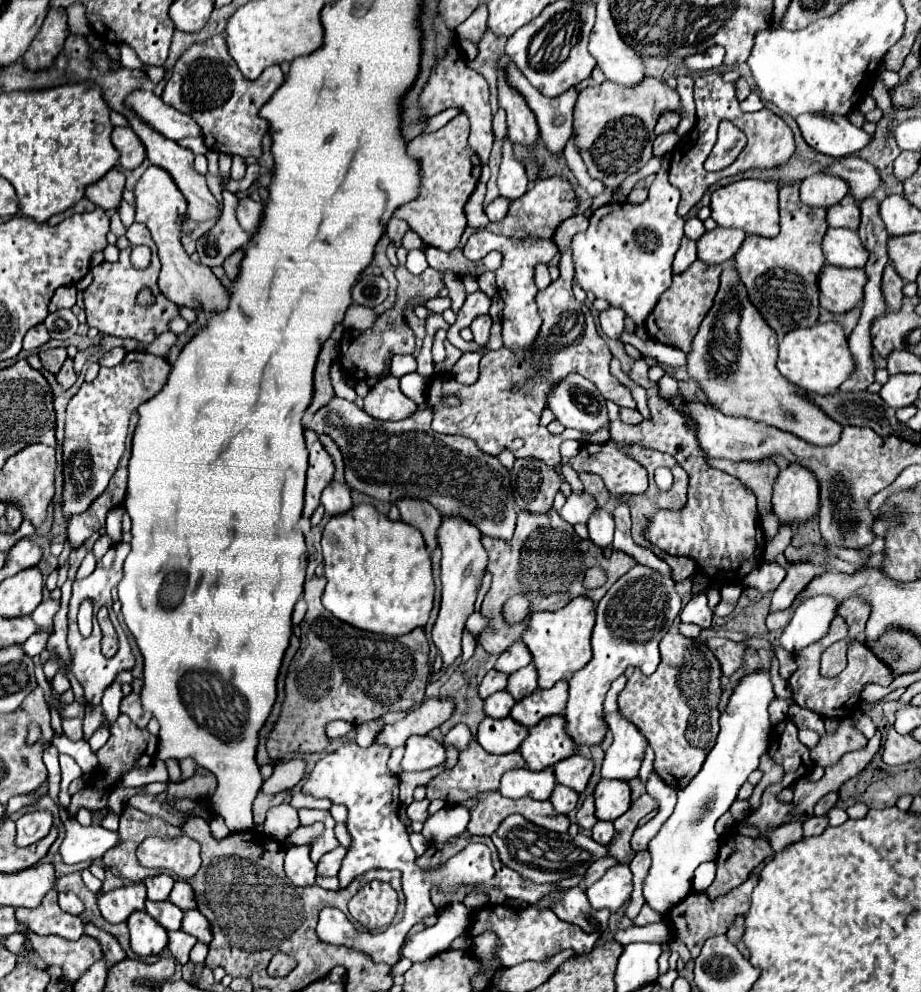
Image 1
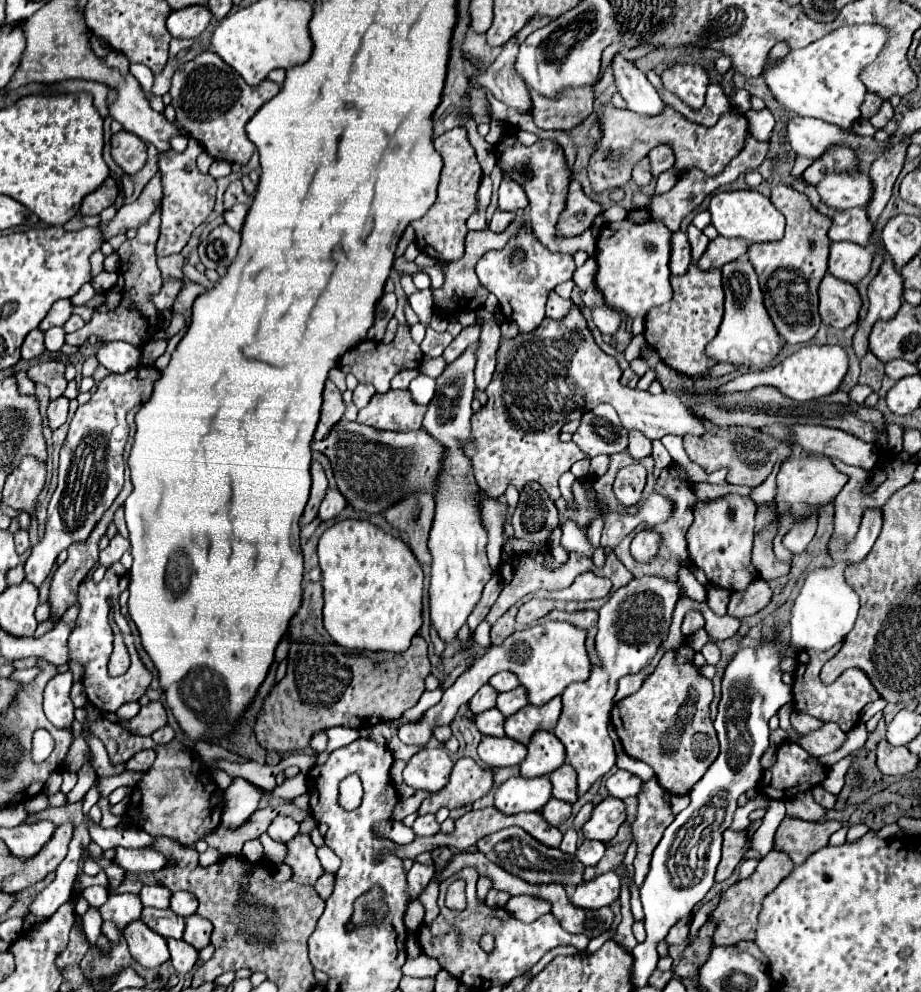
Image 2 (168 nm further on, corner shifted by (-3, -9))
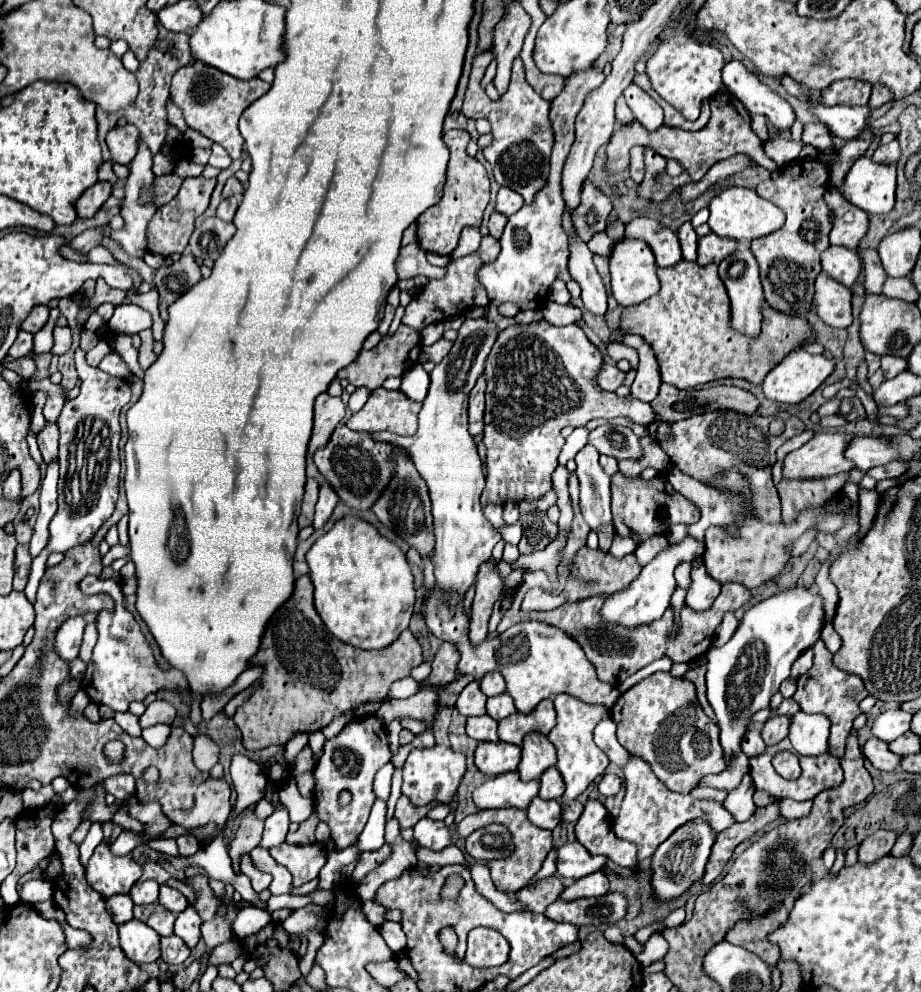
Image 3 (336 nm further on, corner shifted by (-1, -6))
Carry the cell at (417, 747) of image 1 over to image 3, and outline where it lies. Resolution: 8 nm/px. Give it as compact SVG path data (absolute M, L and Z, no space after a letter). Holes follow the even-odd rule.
M434 745L430 749L412 749L402 767L402 775L404 775L402 793L408 795L410 801L416 805L428 805L430 801L442 801L450 805L456 799L452 795L456 793L464 771L466 771L464 755L452 751L450 747Z

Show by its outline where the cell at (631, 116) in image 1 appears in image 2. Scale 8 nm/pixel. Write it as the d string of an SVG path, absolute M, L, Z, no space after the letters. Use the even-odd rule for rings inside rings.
M604 106L602 114L598 114L598 120L602 124L602 142L598 142L598 148L592 154L588 166L588 178L596 192L606 192L624 186L630 180L634 164L658 144L672 146L676 154L676 168L680 172L698 168L704 170L704 174L708 176L716 176L720 174L720 170L726 168L726 162L730 162L744 148L744 142L748 138L748 120L734 106L726 114L722 114L722 118L712 128L688 122L670 106L666 106L664 112L654 118L634 114L632 110Z

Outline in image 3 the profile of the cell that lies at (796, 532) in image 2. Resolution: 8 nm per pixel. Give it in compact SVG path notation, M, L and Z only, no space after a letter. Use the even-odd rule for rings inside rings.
M848 473L834 475L828 479L806 479L806 481L786 481L778 485L782 499L784 523L794 523L796 517L812 507L822 507L832 495L836 495L848 479Z

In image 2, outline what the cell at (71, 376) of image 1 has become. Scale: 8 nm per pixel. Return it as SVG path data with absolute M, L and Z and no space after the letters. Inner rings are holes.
M58 398L58 400L52 400L48 404L48 410L46 410L46 416L48 416L48 426L50 430L56 430L60 428L64 422L66 422L66 416L68 416L68 400L66 398Z

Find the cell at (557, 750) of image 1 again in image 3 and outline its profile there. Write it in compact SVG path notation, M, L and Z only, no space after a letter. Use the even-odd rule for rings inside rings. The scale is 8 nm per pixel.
M528 733L522 743L522 761L518 773L522 781L540 779L540 775L556 763L556 749L542 733Z

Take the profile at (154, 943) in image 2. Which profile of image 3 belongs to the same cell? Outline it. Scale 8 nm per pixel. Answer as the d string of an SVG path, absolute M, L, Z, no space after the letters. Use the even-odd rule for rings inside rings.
M138 919L120 925L120 947L124 955L138 965L160 959L160 935L146 923L138 923Z

